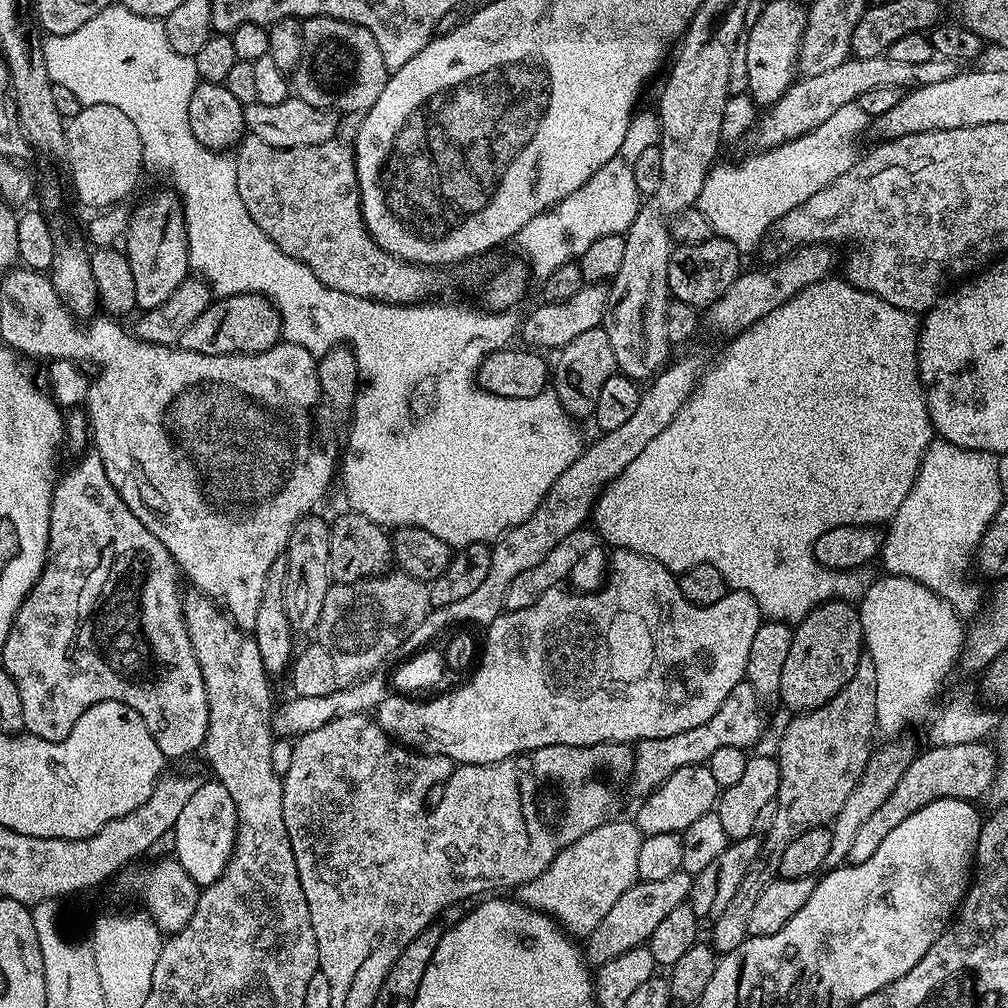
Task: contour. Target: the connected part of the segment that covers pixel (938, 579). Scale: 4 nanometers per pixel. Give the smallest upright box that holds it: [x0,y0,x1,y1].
[878,438,1006,617]

